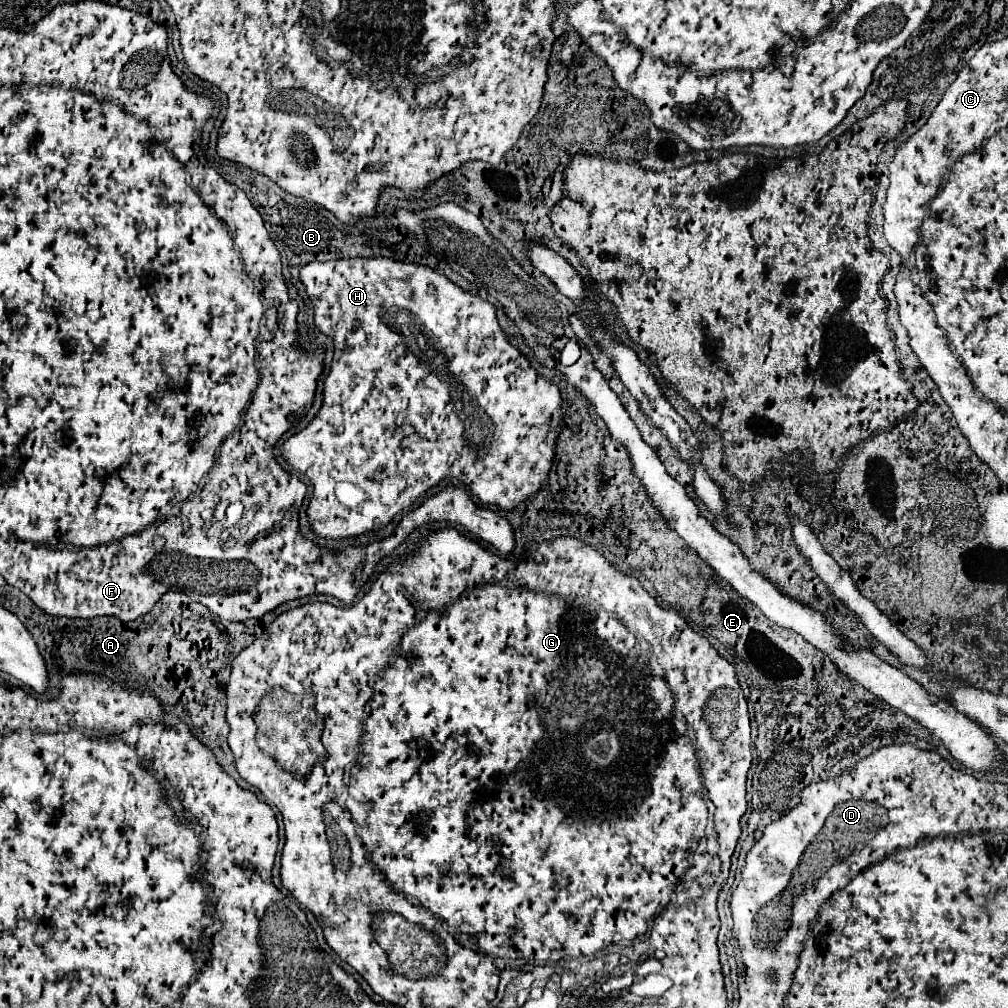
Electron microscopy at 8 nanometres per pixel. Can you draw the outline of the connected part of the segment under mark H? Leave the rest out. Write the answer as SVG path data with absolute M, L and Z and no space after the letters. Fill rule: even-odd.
M352 257L352 259L334 259L334 261L328 261L328 263L308 263L308 265L304 265L304 267L300 269L300 279L302 279L302 283L304 283L304 287L306 287L308 299L310 299L312 305L314 305L314 323L316 323L316 329L318 329L322 335L334 339L334 369L330 369L330 375L326 377L326 385L324 385L324 403L322 403L318 415L308 423L306 429L302 429L300 433L292 435L292 437L280 447L280 451L282 451L282 457L284 457L294 469L298 469L300 473L304 473L304 475L308 477L308 481L312 483L312 489L314 489L314 491L312 491L312 497L310 497L310 505L308 505L306 515L308 515L308 521L310 521L310 529L312 529L318 537L340 541L340 539L348 539L348 537L354 537L354 535L368 533L368 531L376 525L376 521L380 521L380 523L390 523L402 509L412 507L416 499L420 499L426 491L430 491L432 487L436 487L442 479L456 479L456 481L460 481L462 485L466 485L466 487L472 491L472 495L474 495L480 503L484 503L484 505L498 505L498 507L504 509L504 511L514 511L520 503L528 501L528 499L530 499L532 495L536 495L544 485L548 485L548 473L550 473L552 461L554 461L556 439L558 439L558 435L560 435L560 431L562 431L562 425L564 425L564 423L562 423L562 411L560 411L560 405L562 405L562 401L560 401L560 391L558 391L556 385L552 385L552 383L548 383L544 377L540 377L540 375L530 367L528 359L526 359L518 349L514 349L514 347L510 345L510 341L506 339L506 335L502 333L502 329L500 329L500 325L498 325L496 309L494 309L492 303L488 303L486 299L480 299L480 297L476 297L476 295L470 295L470 293L462 291L462 289L460 289L458 285L454 285L448 277L436 273L434 269L430 269L430 267L426 267L426 265L396 261L396 259L390 259L390 257ZM456 383L460 383L466 391L456 391Z

